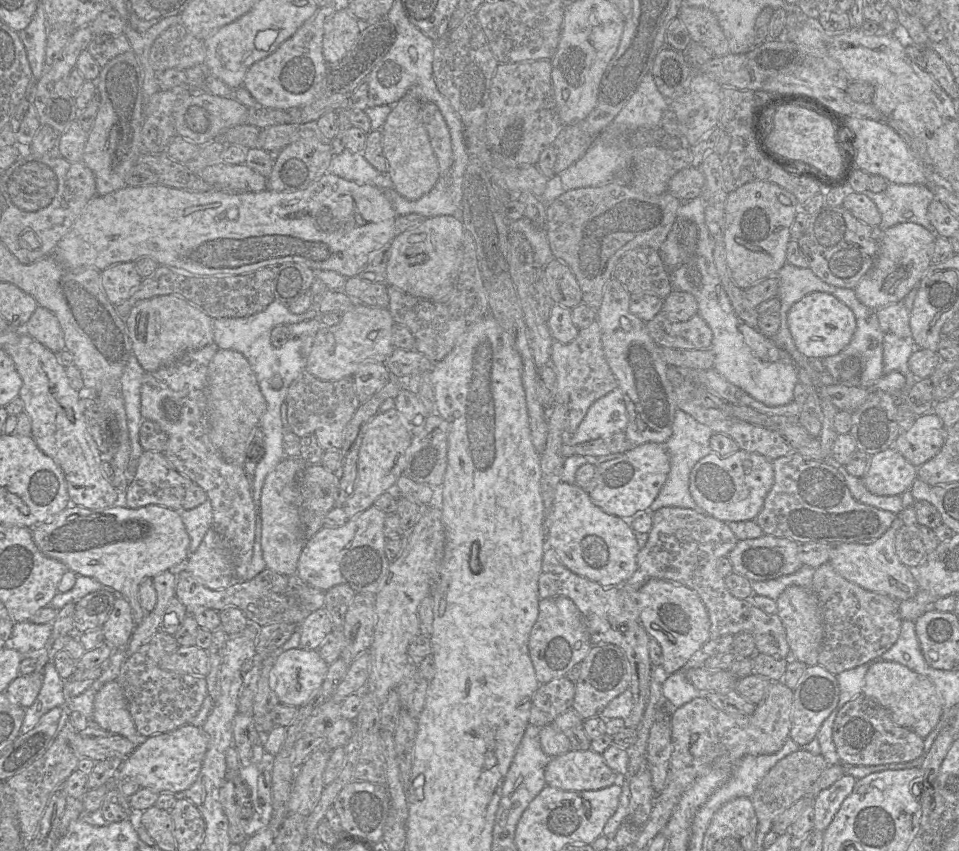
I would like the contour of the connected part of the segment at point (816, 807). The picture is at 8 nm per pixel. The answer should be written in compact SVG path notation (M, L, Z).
M845 774L830 787L821 790L813 800L814 829L824 832L830 825L834 816L840 809L843 801L851 794L857 779L852 775Z

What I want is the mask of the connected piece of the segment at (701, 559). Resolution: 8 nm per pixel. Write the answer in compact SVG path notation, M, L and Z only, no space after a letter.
M680 507L658 509L653 513L653 525L648 541L638 553L637 569L621 586L621 606L624 615L630 620L640 621L637 592L647 581L672 581L689 587L702 600L711 623L710 639L749 632L754 638L757 652L778 658L790 658L792 655L786 630L778 614L767 614L751 599L734 597L725 584L725 578L718 572L719 559L728 556L737 543L738 539L726 522L705 512Z

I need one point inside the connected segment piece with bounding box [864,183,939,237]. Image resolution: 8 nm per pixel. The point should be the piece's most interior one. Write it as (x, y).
(899, 203)

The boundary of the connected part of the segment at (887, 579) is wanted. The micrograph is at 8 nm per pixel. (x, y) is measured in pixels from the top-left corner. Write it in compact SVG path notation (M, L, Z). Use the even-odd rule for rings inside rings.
M914 506L904 508L891 524L890 528L874 543L842 543L834 546L829 563L846 580L879 594L885 594L898 602L913 598L918 585L909 567L898 558L894 549L896 534L902 526L917 525L917 514Z

